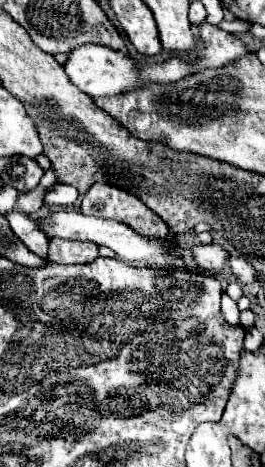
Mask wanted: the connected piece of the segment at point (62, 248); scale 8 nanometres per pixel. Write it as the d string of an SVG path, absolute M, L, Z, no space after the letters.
M51 240L47 260L55 264L81 264L93 262L97 258L97 246L91 242L73 242L73 240Z

